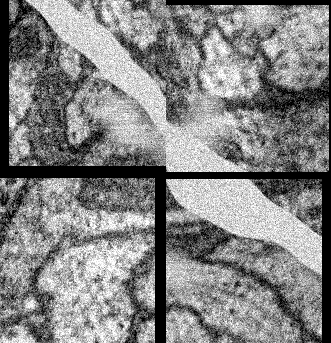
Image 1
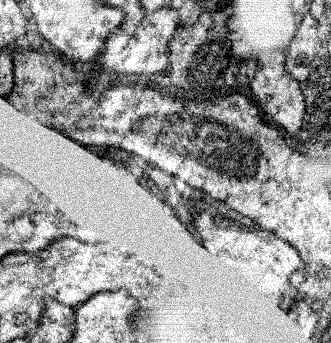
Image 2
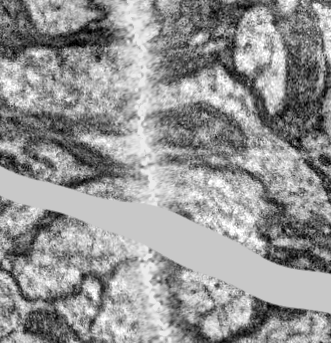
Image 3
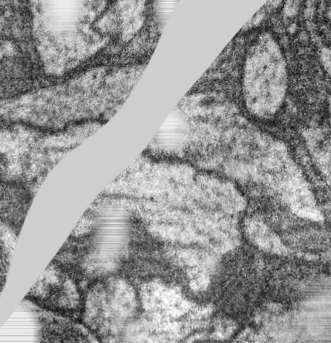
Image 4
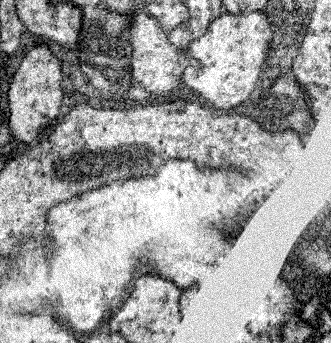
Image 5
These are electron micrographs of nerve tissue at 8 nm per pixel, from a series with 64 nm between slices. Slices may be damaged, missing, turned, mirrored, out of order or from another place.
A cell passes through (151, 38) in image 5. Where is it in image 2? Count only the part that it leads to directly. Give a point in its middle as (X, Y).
(146, 53)

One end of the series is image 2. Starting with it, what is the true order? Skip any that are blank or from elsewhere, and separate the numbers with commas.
2, 1, 3, 5, 4

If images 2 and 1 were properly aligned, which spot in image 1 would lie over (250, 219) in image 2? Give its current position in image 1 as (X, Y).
(78, 244)

